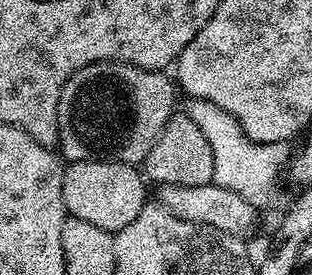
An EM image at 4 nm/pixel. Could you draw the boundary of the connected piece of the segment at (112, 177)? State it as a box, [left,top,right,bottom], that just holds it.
[62,160,148,234]

